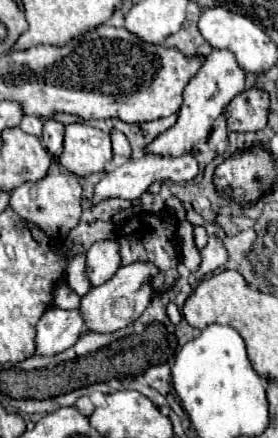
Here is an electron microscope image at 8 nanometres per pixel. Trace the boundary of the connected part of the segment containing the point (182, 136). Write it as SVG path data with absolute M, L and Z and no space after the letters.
M213 50L205 58L201 70L185 86L183 104L181 104L175 126L171 126L161 136L157 136L157 140L153 140L145 148L145 152L153 152L153 154L161 152L161 156L181 156L181 152L189 152L189 148L197 148L197 144L209 136L215 118L243 90L245 90L245 72L237 64L233 52Z

